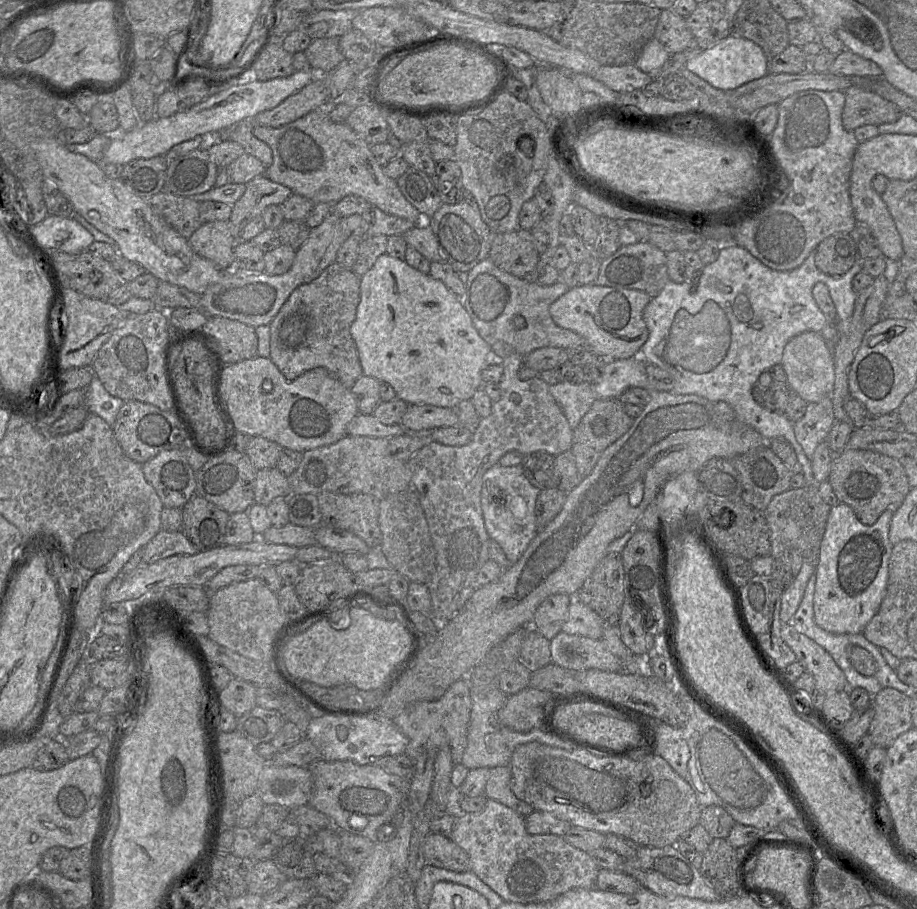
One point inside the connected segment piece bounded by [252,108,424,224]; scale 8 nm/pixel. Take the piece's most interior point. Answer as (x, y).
(323, 161)

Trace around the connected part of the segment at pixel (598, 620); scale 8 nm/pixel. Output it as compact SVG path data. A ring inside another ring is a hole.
M573 598L561 631L600 640L603 633L603 624L604 621L594 610Z

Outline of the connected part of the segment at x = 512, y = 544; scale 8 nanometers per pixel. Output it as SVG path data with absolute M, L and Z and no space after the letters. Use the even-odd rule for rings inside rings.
M497 463L483 475L480 500L484 525L511 564L520 559L538 532L535 506L539 492L525 477L521 464L505 467Z

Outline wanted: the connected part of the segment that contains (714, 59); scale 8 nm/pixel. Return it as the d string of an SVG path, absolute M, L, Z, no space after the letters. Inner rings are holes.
M730 34L714 46L699 51L687 61L685 68L714 88L730 91L765 76L768 73L768 61L763 49L757 43Z

